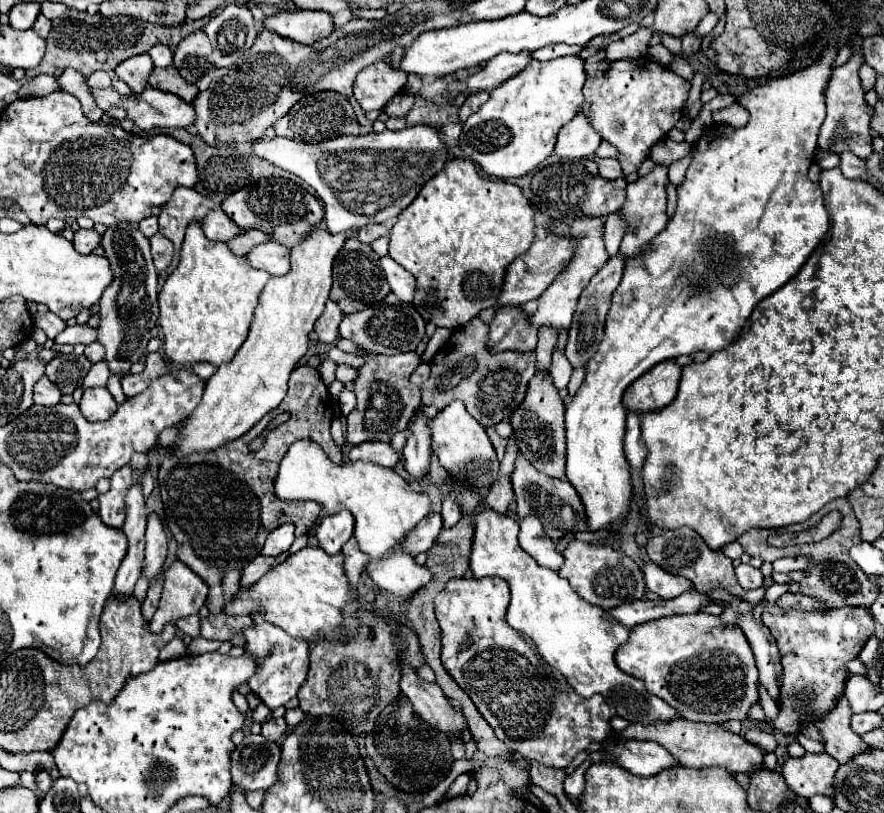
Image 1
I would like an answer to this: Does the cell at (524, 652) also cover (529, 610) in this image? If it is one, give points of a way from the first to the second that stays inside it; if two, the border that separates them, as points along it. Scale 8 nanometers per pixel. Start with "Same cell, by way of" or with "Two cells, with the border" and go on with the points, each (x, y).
Two cells, with the border (510, 591), (511, 601), (506, 615), (508, 623), (516, 631), (527, 636), (540, 652), (542, 659), (545, 659), (546, 663), (550, 664)

